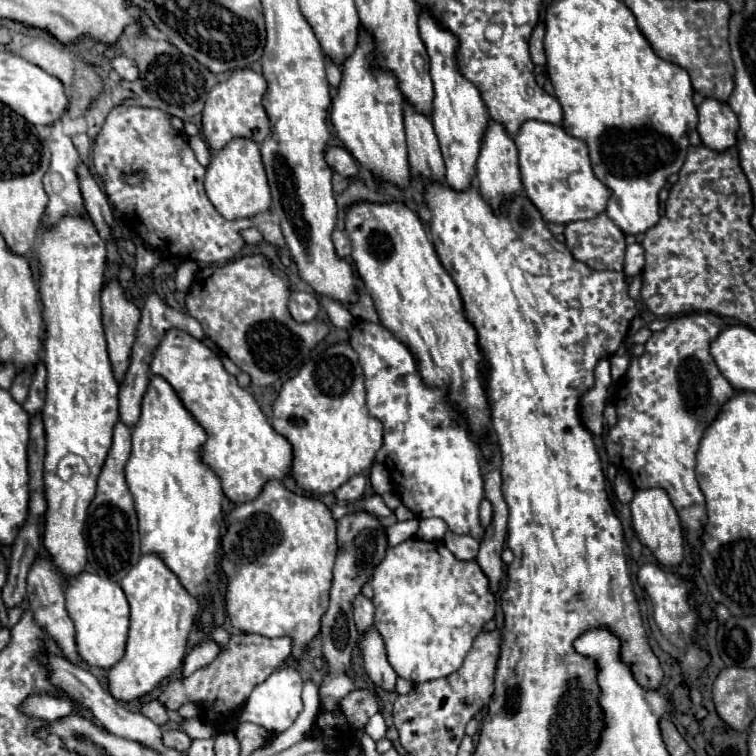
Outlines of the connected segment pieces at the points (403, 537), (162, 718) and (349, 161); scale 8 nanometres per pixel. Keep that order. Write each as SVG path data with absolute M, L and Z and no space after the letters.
M411 519L411 521L403 521L403 523L395 523L391 527L385 529L385 535L387 535L387 543L389 547L395 547L403 541L407 541L409 537L415 535L415 527L417 527L417 521Z
M151 701L151 703L143 705L141 713L143 713L145 717L149 717L149 719L151 719L153 723L157 723L157 725L167 723L167 713L165 713L165 707L163 707L159 701Z
M329 147L325 151L325 163L343 177L355 177L357 175L357 165L355 165L351 153L343 147Z

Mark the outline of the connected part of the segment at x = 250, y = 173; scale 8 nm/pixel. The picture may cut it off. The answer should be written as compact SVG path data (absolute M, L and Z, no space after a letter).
M235 137L231 139L221 151L215 151L211 155L211 161L207 165L205 173L205 193L213 207L225 217L225 219L241 219L241 217L253 217L257 213L269 211L271 207L271 193L267 185L267 175L261 163L259 145L253 139Z

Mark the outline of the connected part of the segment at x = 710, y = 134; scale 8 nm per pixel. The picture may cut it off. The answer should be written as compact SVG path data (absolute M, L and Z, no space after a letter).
M705 99L699 105L697 113L697 131L707 147L719 147L719 151L723 151L723 147L733 147L737 143L735 131L739 129L739 121L727 103L717 99Z

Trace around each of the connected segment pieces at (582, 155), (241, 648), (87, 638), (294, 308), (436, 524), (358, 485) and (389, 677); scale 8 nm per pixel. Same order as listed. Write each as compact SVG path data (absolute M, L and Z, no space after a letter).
M527 121L515 137L519 149L519 171L525 195L539 207L543 219L551 223L571 223L601 215L611 197L611 189L601 183L587 157L587 145L565 133L561 125Z
M247 633L231 635L229 645L217 655L217 659L209 667L199 669L187 679L169 681L159 701L167 709L179 709L185 701L193 701L203 709L205 721L219 723L245 707L247 695L253 691L253 687L263 683L263 679L267 679L271 671L281 667L291 655L291 649L293 649L293 639L289 635L275 639L267 639L263 635L247 635Z
M83 571L83 573L79 573L67 581L65 597L67 597L69 617L75 623L75 643L77 643L77 651L79 651L81 659L93 667L105 667L105 669L113 667L123 657L125 641L127 641L127 629L129 629L129 603L123 595L123 589L119 587L119 583L115 583L111 579L103 579L97 573Z
M293 291L289 299L289 311L297 323L315 321L319 311L319 301L311 291Z
M419 519L417 537L423 541L441 541L447 531L447 525L443 519Z
M355 475L355 477L351 477L343 487L339 487L339 489L335 491L335 497L337 497L339 501L355 501L355 499L359 499L359 497L363 495L365 483L367 483L367 479L365 479L363 475Z
M369 627L365 631L363 641L359 643L359 647L361 647L361 653L363 653L365 671L373 679L373 683L383 687L385 691L395 691L397 673L393 671L393 667L387 661L383 637L379 635L379 631L375 627Z

